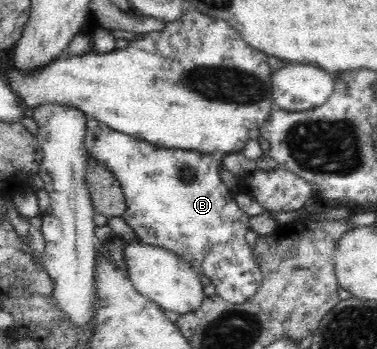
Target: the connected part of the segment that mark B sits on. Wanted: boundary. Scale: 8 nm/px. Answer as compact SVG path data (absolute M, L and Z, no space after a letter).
M93 118L86 122L84 144L86 153L103 162L121 184L126 210L120 216L133 227L139 241L163 247L181 256L194 267L198 275L211 279L217 297L226 303L240 304L253 298L261 285L263 274L254 258L254 249L246 240L246 233L250 230L250 215L242 209L242 199L223 183L219 172L222 165L219 156L157 147L132 135L110 129Z

